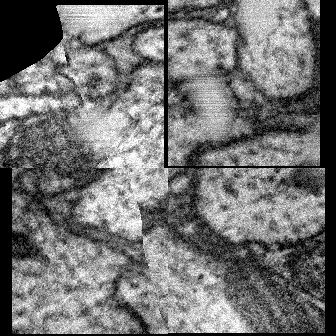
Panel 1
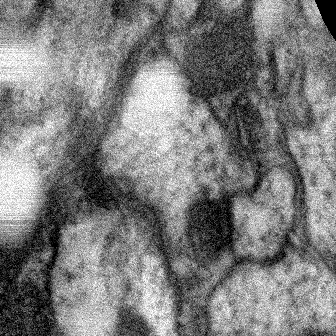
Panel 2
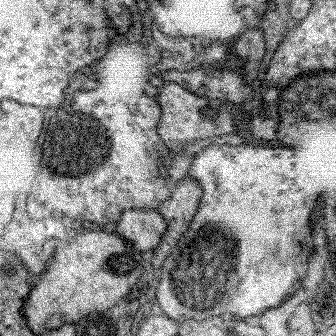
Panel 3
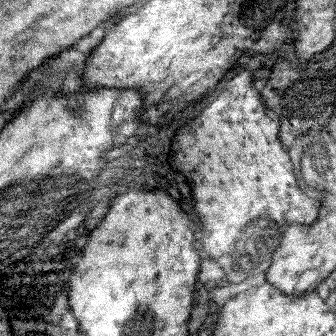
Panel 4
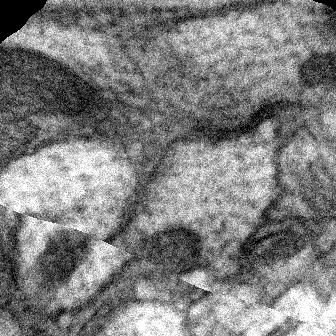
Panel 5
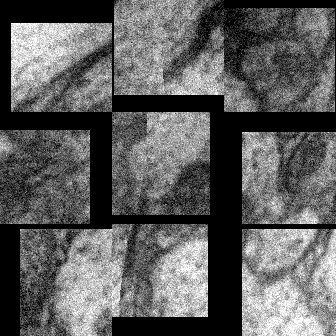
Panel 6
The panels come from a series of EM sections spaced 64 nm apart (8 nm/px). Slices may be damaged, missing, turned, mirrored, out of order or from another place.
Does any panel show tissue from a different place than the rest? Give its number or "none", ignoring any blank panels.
3

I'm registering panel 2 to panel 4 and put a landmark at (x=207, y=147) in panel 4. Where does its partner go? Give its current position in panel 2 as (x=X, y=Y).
(x=131, y=152)

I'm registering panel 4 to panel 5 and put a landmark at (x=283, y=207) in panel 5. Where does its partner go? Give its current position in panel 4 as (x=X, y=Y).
(x=287, y=133)

